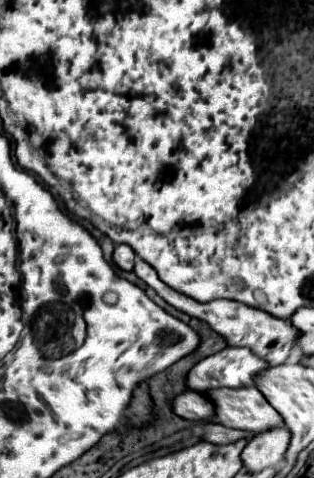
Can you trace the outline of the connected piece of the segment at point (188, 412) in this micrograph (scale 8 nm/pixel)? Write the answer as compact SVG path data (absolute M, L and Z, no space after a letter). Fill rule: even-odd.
M186 389L174 399L174 413L190 421L210 419L214 415L214 403L204 393Z

